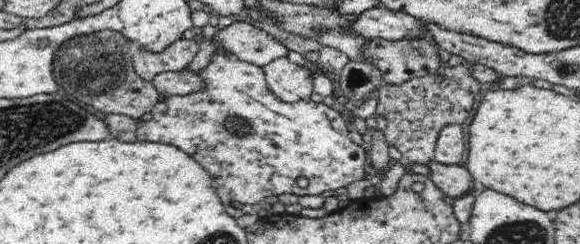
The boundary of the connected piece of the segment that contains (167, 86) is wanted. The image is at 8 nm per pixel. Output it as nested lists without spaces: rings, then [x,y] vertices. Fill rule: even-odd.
[[[192,69],[157,74],[153,84],[162,97],[189,96],[207,90],[207,81],[203,81],[201,71]]]

